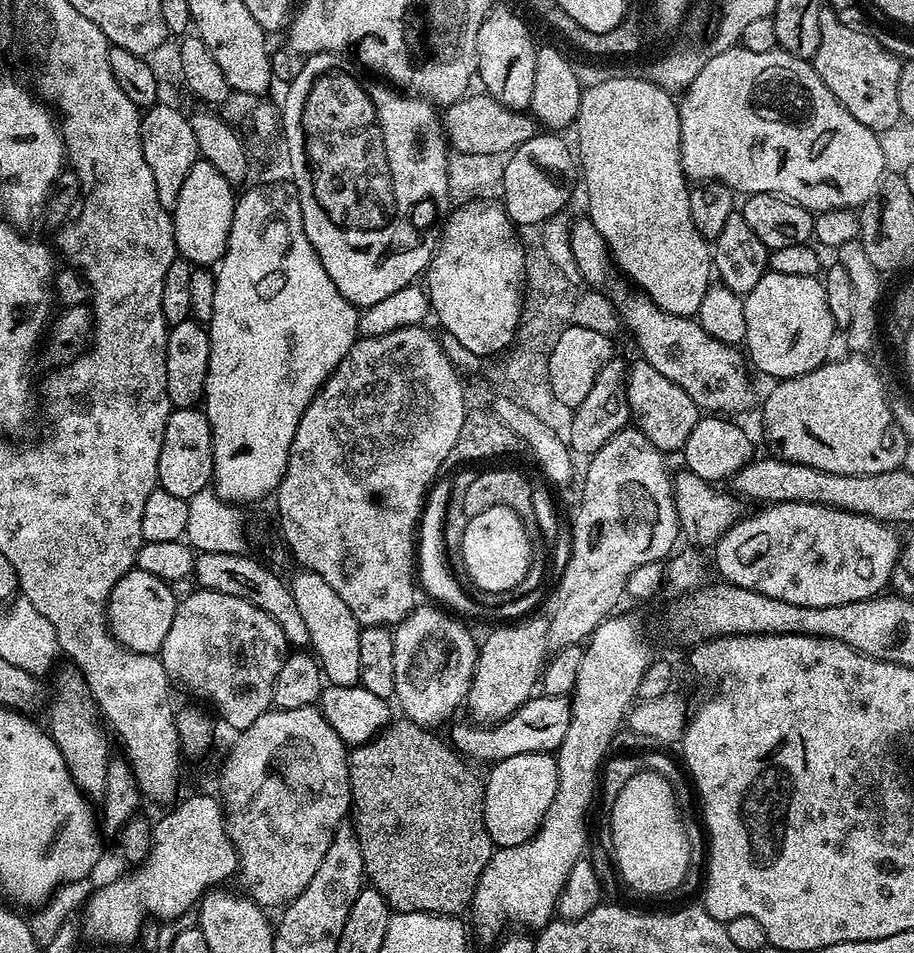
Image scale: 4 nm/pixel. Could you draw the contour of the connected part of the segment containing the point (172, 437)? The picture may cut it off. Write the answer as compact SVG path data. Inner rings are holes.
M199 407L173 408L166 422L166 434L162 434L162 454L158 454L157 485L166 490L166 494L175 494L188 501L198 490L212 484L212 427L208 417Z

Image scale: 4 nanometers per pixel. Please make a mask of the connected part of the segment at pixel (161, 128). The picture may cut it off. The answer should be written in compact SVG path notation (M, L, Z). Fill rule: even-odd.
M155 103L143 113L140 137L146 166L150 166L150 174L154 174L154 186L158 186L158 202L162 202L164 208L171 210L176 207L178 194L182 191L182 182L186 182L186 174L190 174L190 166L194 166L200 156L194 130L190 126L188 116L181 109Z

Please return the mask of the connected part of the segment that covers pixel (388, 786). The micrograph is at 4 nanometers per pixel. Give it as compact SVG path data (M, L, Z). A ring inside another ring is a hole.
M396 718L383 732L379 732L373 740L367 740L365 744L357 744L349 751L348 781L352 791L350 816L351 819L356 819L354 827L356 836L362 846L362 862L364 863L364 874L367 883L378 889L393 913L428 912L431 916L459 917L461 915L460 911L471 905L472 895L478 886L478 878L482 878L482 870L486 870L486 866L490 862L494 845L484 821L484 785L481 777L476 777L476 772L472 769L475 767L471 763L465 762L451 743L444 741L443 744L432 732L435 731L429 730L423 724L415 724L407 718Z

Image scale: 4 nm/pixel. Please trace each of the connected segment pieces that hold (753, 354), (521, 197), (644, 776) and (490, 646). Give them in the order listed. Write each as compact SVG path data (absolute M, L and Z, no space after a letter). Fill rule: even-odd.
M771 270L744 297L746 310L746 356L760 372L777 381L801 376L819 368L829 359L832 339L838 335L830 306L826 302L823 279L798 274L778 274Z
M552 132L537 133L534 138L528 139L526 143L523 143L515 152L511 153L503 165L502 202L504 209L513 223L521 227L532 224L541 225L550 217L561 213L564 210L564 204L570 198L575 178L577 181L578 170L575 155L573 151L572 154L568 151L567 144L558 136L561 135Z
M655 770L643 771L630 778L622 790L618 791L618 796L610 802L610 852L614 857L614 868L619 879L623 883L625 880L636 892L645 892L648 896L664 896L667 892L674 891L688 876L688 867L692 864L692 844L688 841L688 832L680 821L680 812L676 807L678 801L672 792L670 781Z
M543 615L535 616L520 618L515 622L504 622L501 628L494 629L485 640L479 641L476 669L466 697L466 708L472 711L473 721L505 720L527 700L533 699L546 657L549 655L548 621ZM532 618L533 620L528 620Z

